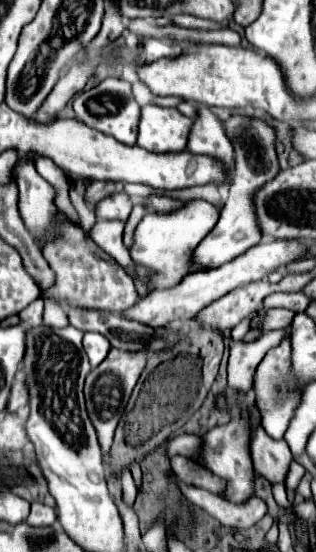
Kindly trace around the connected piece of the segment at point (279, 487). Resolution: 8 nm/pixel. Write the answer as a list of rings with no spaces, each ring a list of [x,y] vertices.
[[[274,482],[274,484],[272,484],[272,494],[274,494],[274,500],[276,500],[278,506],[282,506],[282,508],[286,508],[286,510],[292,510],[292,508],[294,508],[294,506],[288,502],[288,498],[286,498],[286,484],[284,484],[284,482]]]

